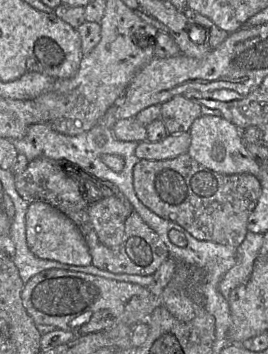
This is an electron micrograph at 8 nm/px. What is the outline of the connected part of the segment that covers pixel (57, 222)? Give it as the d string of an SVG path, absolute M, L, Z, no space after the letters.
M30 202L25 213L26 241L37 257L71 265L90 265L91 255L77 226L65 214L45 202Z

